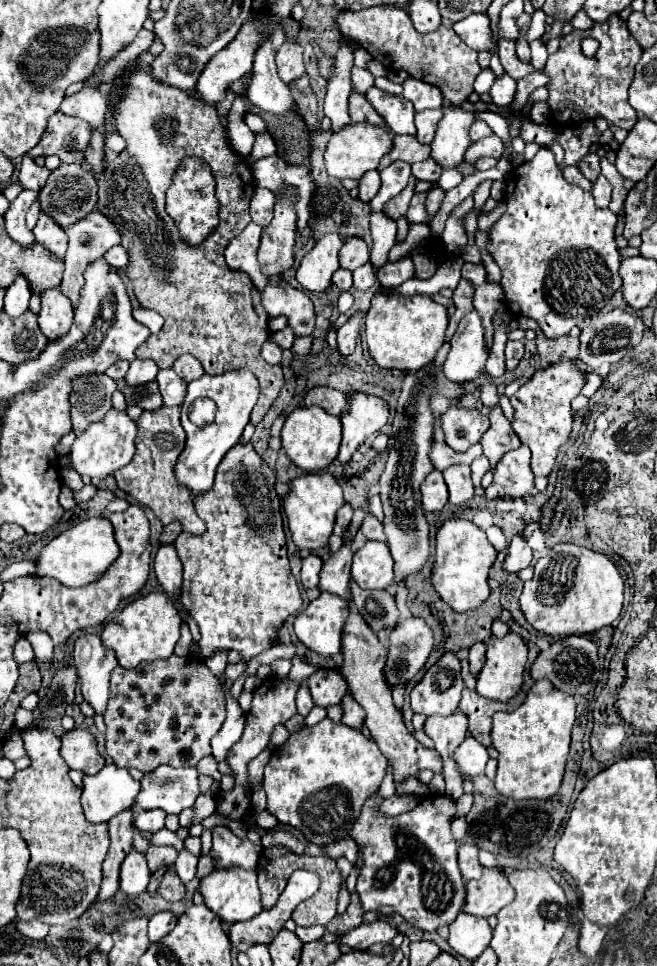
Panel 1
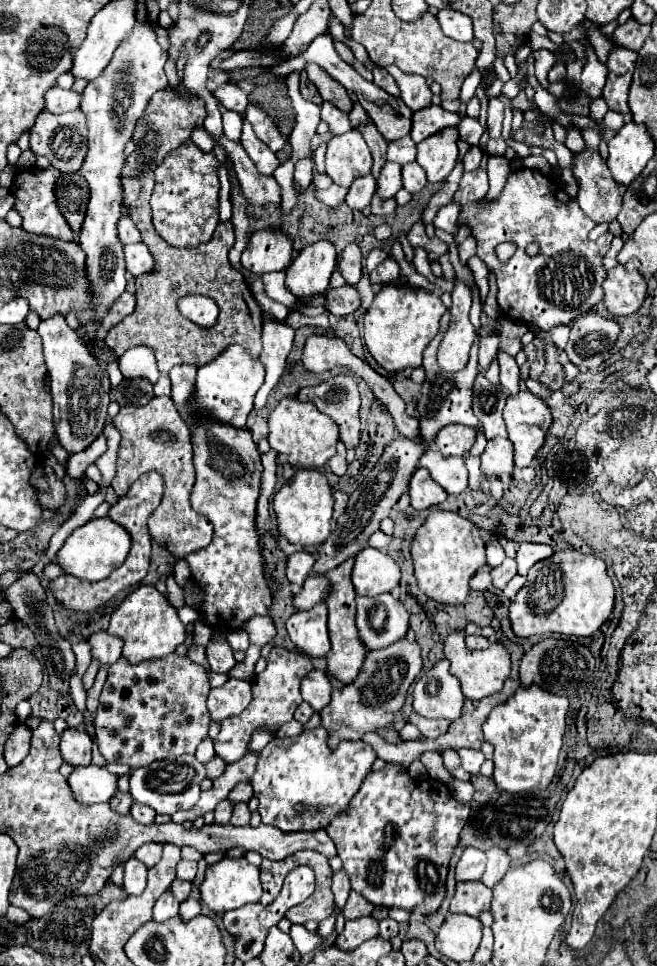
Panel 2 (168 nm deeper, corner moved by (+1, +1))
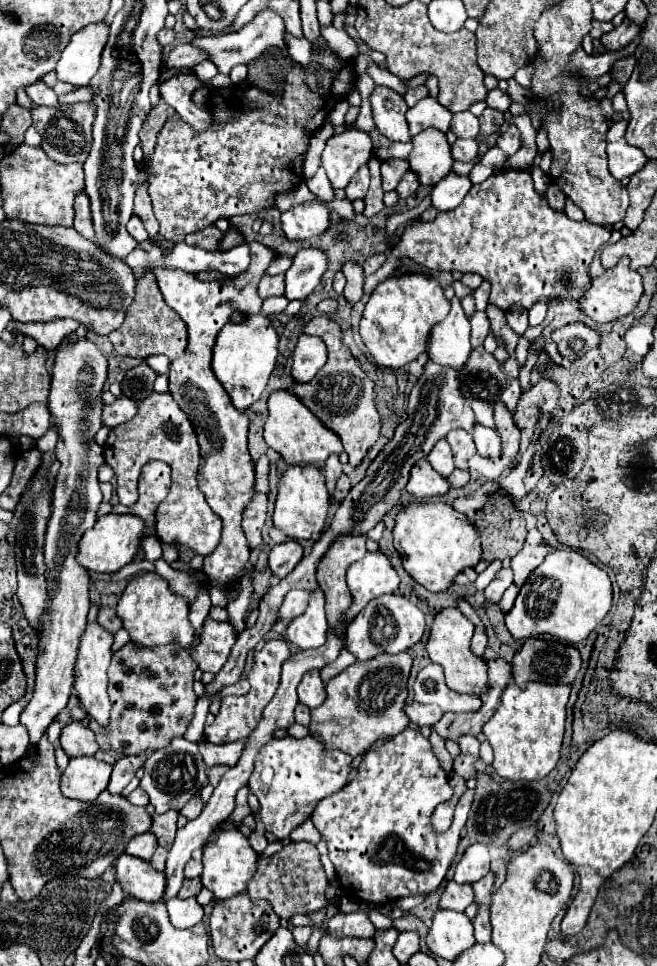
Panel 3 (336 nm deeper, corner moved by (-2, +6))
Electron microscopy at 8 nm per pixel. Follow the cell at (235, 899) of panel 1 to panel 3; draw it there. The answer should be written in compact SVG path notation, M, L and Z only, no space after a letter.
M224 820L218 824L218 832L210 834L210 840L204 842L204 846L202 846L202 852L204 852L202 854L202 864L204 864L202 884L208 890L212 890L218 900L232 898L246 890L248 880L256 872L258 854L252 850L248 838L232 824L232 820Z

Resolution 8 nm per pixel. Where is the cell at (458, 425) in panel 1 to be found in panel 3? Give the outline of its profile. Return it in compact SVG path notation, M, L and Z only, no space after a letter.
M452 430L446 436L446 440L448 440L448 444L452 446L452 452L454 452L454 466L460 468L460 470L466 470L468 460L476 454L472 436L466 430Z

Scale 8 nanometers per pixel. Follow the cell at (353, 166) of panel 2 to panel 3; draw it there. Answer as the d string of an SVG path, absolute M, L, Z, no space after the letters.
M346 130L326 140L322 152L322 168L332 188L346 188L356 170L370 160L372 140L362 130Z

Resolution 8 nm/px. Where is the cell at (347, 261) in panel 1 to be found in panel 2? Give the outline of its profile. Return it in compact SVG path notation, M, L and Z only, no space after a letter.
M349 243L345 247L345 251L339 257L339 265L337 265L339 273L345 277L345 281L349 285L357 285L361 279L361 269L363 269L363 255L361 255L361 247L357 243Z

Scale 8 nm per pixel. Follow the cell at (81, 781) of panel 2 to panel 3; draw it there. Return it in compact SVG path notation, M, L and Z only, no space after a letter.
M74 756L62 772L62 794L72 800L92 802L106 790L112 766L98 762L94 756Z

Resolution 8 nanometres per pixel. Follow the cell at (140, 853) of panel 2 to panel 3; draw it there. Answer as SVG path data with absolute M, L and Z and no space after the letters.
M146 832L146 834L134 836L134 838L128 842L126 852L132 854L132 856L138 856L138 858L142 858L142 860L150 860L150 856L152 856L154 850L156 850L156 846L158 846L156 836L154 836L152 832Z

